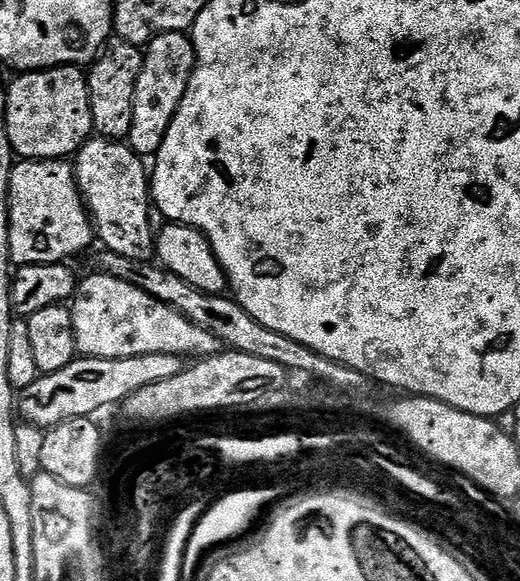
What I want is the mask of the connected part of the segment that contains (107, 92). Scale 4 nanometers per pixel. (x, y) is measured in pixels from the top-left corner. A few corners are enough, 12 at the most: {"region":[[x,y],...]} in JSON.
{"region":[[109,39],[86,75],[97,137],[134,122],[143,51]]}

